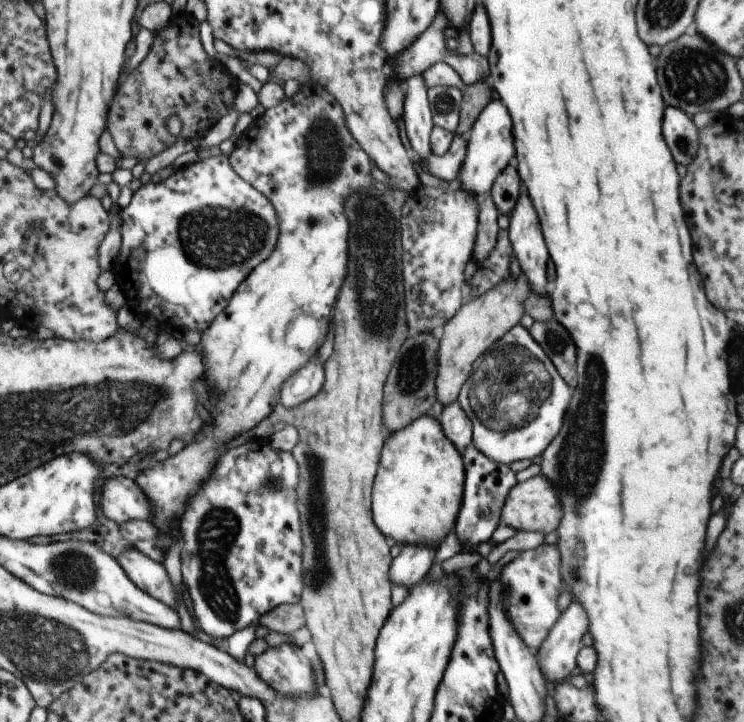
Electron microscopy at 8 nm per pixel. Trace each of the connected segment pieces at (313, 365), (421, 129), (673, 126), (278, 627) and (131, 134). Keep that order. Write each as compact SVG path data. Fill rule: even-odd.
M310 360L294 372L280 388L280 402L284 406L298 406L300 402L318 394L324 384L324 368L320 362Z
M421 74L404 83L403 121L408 144L418 156L419 164L432 156L429 137L435 126L427 100L427 90Z
M666 108L662 134L674 160L688 167L699 150L699 130L692 118L680 112L680 108Z
M282 604L267 614L260 616L258 624L268 630L290 635L301 635L306 632L303 609L299 604Z
M187 12L173 14L168 26L154 32L154 43L146 59L130 72L124 84L121 84L120 92L116 92L116 100L112 100L109 113L108 132L120 154L115 160L117 169L131 171L142 160L157 156L170 146L177 146L181 139L200 141L212 124L234 109L234 82L238 80L228 74L222 63L207 54L200 39L199 24ZM172 115L178 115L182 121L182 131L178 136L170 134L166 127L166 122Z

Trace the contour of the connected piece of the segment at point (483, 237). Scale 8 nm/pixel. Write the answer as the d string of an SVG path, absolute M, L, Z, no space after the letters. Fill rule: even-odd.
M489 194L482 196L478 206L478 227L472 259L478 266L484 258L494 249L497 242L497 233L500 229L497 224L499 213Z

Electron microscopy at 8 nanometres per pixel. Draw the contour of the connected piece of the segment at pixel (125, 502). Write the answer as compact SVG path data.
M124 476L108 478L101 486L101 513L119 526L129 521L150 521L153 508L148 494Z

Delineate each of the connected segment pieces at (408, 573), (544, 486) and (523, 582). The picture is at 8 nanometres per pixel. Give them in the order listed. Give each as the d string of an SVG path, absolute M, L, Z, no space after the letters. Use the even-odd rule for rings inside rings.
M404 544L399 547L399 554L392 562L390 568L390 580L396 584L404 584L405 587L421 582L427 575L436 559L436 547L430 544Z
M542 474L517 484L509 491L506 498L501 523L516 530L525 532L540 532L547 535L559 528L563 516L561 501L553 488L551 481Z
M543 543L533 550L522 551L520 556L503 567L498 580L504 582L506 612L522 641L536 652L548 637L560 617L557 599L563 588L561 555L555 545Z

